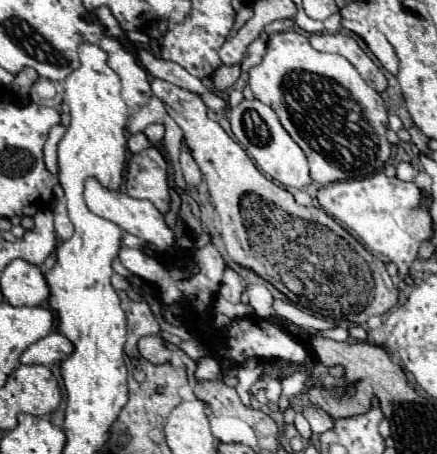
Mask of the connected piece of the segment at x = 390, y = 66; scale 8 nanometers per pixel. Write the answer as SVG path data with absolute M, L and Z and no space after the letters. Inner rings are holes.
M341 19L341 25L353 33L357 33L365 43L367 47L371 49L371 53L379 59L379 63L391 73L391 75L397 75L397 69L399 69L399 59L395 55L395 49L393 45L385 39L385 35L381 35L381 31L369 27L369 25L361 25L361 23L355 23L355 21L347 21L347 19Z

